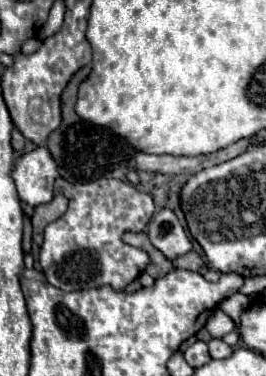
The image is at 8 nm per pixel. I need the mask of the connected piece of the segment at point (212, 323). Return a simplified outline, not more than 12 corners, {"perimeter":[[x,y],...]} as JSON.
{"perimeter":[[215,309],[207,321],[211,337],[221,339],[235,329],[235,323]]}

